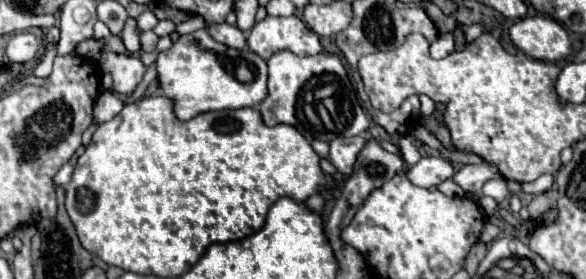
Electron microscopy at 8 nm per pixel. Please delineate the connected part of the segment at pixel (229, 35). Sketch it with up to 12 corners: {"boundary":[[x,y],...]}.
{"boundary":[[227,22],[207,28],[217,42],[241,48],[247,46],[245,34]]}

